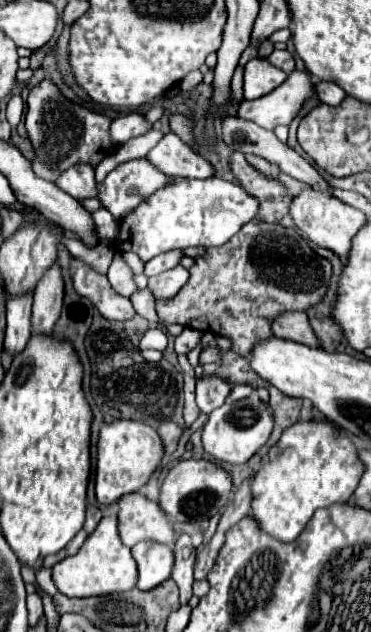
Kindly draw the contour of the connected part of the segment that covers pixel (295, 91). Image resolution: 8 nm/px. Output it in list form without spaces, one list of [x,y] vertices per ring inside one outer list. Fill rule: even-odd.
[[[293,70],[281,86],[269,92],[269,96],[249,102],[243,100],[237,116],[273,130],[277,124],[289,124],[313,94],[315,84],[309,74],[303,70]]]

